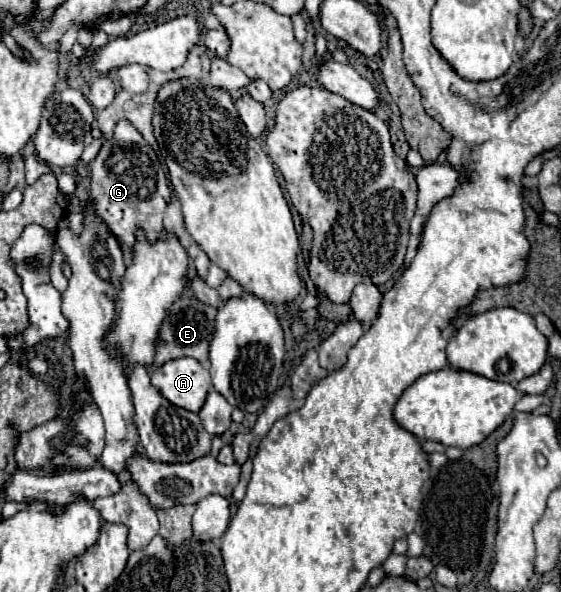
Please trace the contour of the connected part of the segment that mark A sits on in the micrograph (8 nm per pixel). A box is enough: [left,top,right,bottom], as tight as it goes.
[149,358,211,412]

